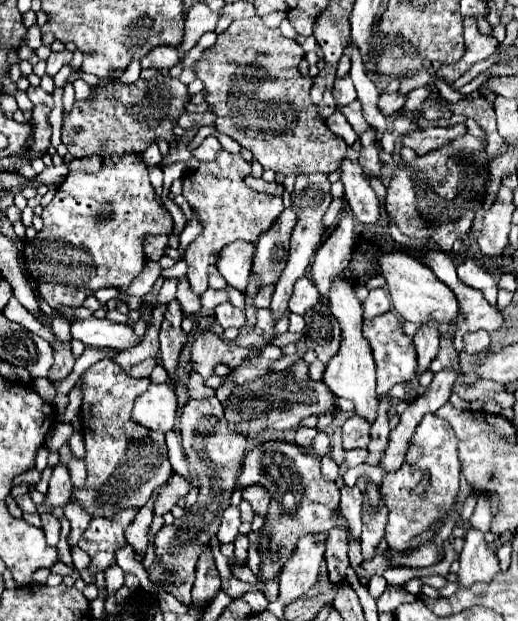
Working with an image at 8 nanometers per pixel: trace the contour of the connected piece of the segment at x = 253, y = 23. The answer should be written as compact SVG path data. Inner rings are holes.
M254 16L249 19L238 19L238 21L234 21L224 33L220 33L220 35L218 35L218 41L214 43L214 47L210 47L210 49L206 49L206 51L202 53L200 61L194 65L194 71L196 71L196 77L204 83L204 101L208 103L210 111L216 115L214 125L218 127L218 131L230 135L230 137L236 139L244 149L252 151L252 155L260 161L260 165L262 165L264 169L272 169L272 171L284 173L284 175L290 175L290 173L296 173L296 175L298 175L298 173L318 173L318 171L320 171L320 173L332 173L332 171L338 171L338 169L340 169L340 163L342 163L342 159L344 159L348 147L346 147L346 143L344 143L342 137L334 135L334 133L326 127L324 117L318 113L318 107L312 103L312 99L310 99L310 89L312 89L312 85L314 85L314 79L308 77L308 75L306 75L306 77L300 75L298 63L300 63L302 59L304 59L304 51L302 51L302 47L300 47L296 41L286 39L286 37L280 33L280 29L268 29L268 27L264 27L262 18Z

